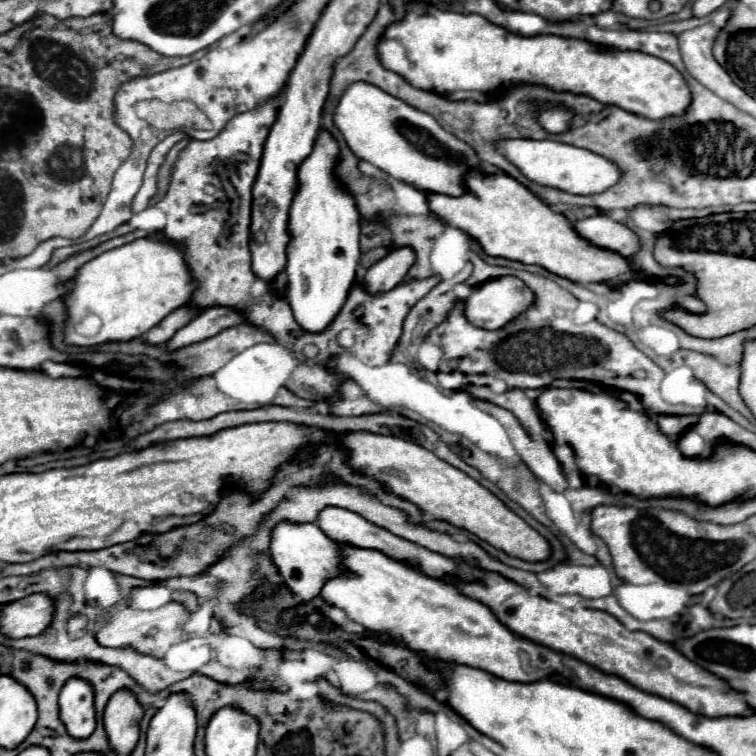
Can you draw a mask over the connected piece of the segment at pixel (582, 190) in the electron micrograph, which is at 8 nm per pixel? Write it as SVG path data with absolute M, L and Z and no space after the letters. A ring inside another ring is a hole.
M498 139L496 147L500 149L500 153L520 169L520 173L544 187L554 187L572 195L594 195L594 193L602 193L610 187L614 187L622 177L624 171L610 159L588 151L588 149L580 149L574 145L566 145L560 141L534 141L534 139Z

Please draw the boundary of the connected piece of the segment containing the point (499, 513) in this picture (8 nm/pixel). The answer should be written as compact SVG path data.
M364 431L342 435L340 445L346 449L350 465L356 471L382 481L392 493L416 503L422 513L468 529L470 533L478 535L480 539L506 551L512 557L520 557L524 561L546 561L550 557L550 543L538 531L534 531L524 519L512 513L478 481L452 467L450 463L438 459L422 445L400 437L386 437Z

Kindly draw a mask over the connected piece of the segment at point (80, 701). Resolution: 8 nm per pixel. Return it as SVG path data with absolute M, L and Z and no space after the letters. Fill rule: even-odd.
M70 679L60 691L58 699L60 721L74 739L88 739L96 727L94 691L82 679Z

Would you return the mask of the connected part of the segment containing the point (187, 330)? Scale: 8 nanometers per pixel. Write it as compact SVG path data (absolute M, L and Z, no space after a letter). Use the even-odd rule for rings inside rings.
M212 307L210 311L200 311L188 325L174 333L174 337L166 343L166 351L176 351L192 343L204 341L234 325L238 325L238 315L234 315L234 311L226 311L226 307Z

